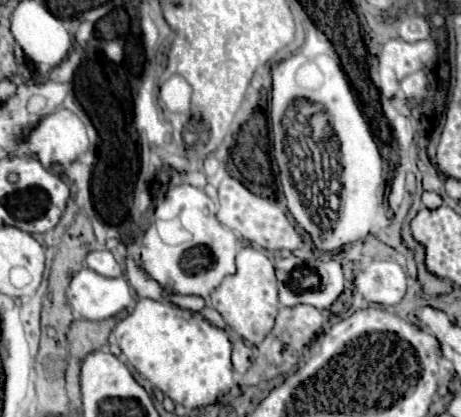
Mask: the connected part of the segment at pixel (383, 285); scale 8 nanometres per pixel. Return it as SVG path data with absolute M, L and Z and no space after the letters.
M375 260L369 268L361 270L361 278L355 274L355 288L367 302L391 306L401 302L407 280L401 266L393 260Z

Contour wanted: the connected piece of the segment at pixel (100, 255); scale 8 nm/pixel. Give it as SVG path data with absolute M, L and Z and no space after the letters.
M109 250L89 252L89 254L87 254L87 266L89 266L91 270L95 270L97 274L105 276L105 278L123 276L123 270L121 270L119 262L115 260L115 256L113 256Z

